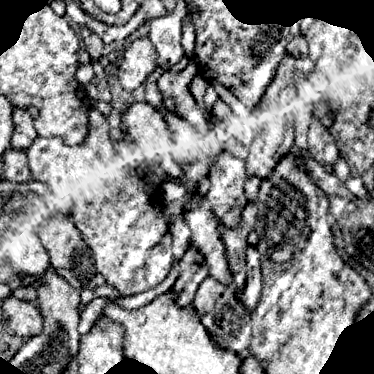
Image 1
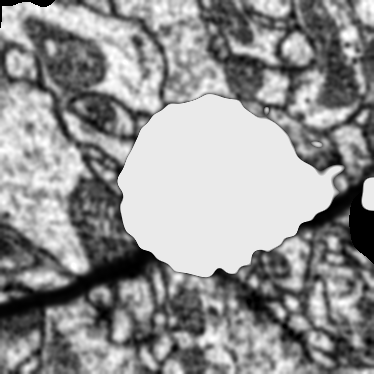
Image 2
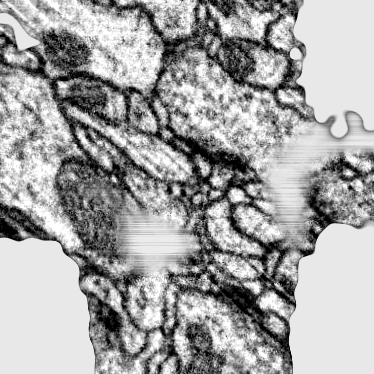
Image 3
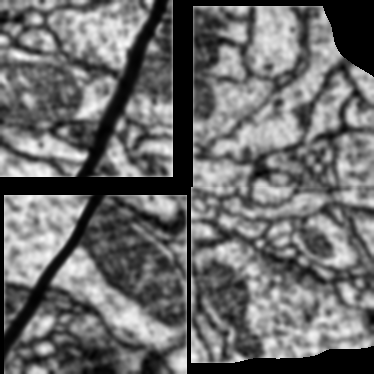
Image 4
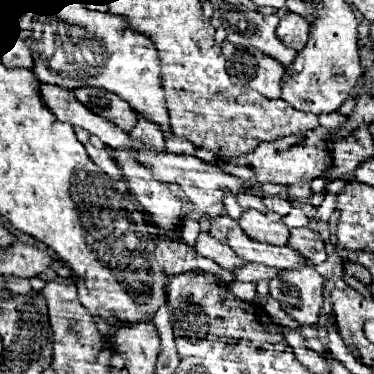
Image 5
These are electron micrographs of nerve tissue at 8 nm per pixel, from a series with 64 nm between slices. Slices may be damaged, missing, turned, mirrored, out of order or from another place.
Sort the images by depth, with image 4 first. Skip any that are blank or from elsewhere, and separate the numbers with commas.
4, 5, 2, 3, 1

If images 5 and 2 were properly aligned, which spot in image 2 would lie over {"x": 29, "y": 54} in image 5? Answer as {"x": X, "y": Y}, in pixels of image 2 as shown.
{"x": 33, "y": 64}

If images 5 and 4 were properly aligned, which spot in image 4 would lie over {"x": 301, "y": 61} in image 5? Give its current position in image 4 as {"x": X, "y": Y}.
{"x": 251, "y": 32}

